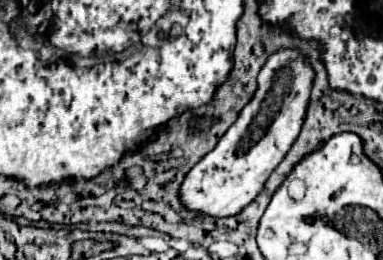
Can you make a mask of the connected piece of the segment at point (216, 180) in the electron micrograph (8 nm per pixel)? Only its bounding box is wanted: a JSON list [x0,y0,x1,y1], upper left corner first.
[180,50,314,216]

